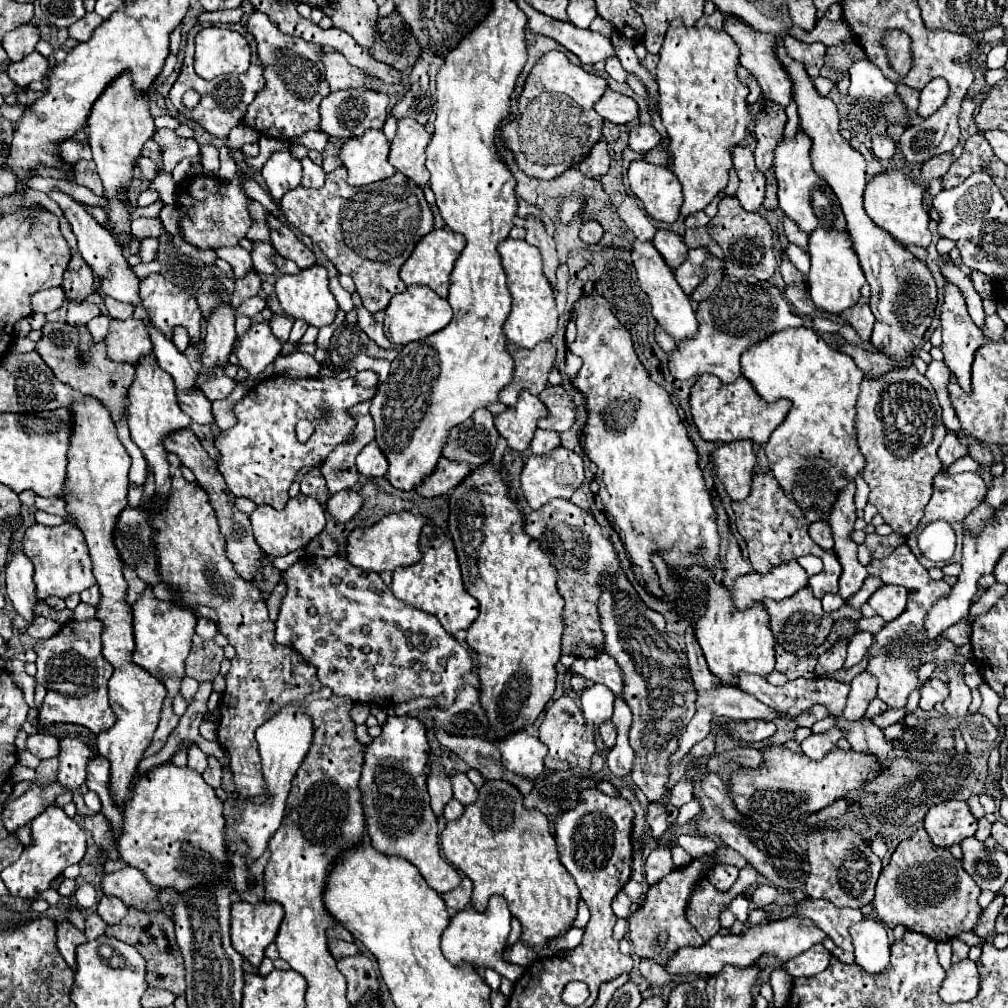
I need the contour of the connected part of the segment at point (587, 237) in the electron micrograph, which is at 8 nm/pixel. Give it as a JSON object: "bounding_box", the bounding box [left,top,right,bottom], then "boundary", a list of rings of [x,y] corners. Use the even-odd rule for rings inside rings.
{"bounding_box":[578,220,604,244],"boundary":[[[588,220],[588,222],[582,224],[578,236],[580,236],[580,240],[584,244],[598,244],[602,240],[602,236],[604,236],[604,228],[596,220]]]}

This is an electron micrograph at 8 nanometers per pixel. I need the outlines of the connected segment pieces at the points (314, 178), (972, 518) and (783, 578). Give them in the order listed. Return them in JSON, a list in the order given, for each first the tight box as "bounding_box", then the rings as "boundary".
[{"bounding_box":[300,158,326,188],"boundary":[[[302,158],[300,162],[302,162],[302,182],[300,184],[306,188],[322,186],[324,178],[326,178],[324,170],[318,164],[314,164],[310,158]]]},{"bounding_box":[964,504,994,530],"boundary":[[[980,504],[972,510],[972,514],[964,520],[964,524],[970,528],[970,530],[980,530],[980,526],[984,524],[984,518],[992,516],[994,514],[994,508],[988,506],[988,504]]]},{"bounding_box":[732,560,808,610],"boundary":[[[796,560],[778,566],[768,574],[746,574],[734,580],[732,588],[732,604],[736,610],[748,610],[754,604],[774,598],[782,600],[796,594],[800,588],[808,584],[808,574]]]}]

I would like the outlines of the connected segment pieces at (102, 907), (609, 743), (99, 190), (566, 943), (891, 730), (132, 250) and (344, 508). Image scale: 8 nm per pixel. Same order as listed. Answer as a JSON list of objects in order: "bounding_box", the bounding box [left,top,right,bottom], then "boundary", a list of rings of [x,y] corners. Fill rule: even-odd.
[{"bounding_box":[96,896,128,924],"boundary":[[[102,896],[100,902],[98,902],[98,908],[96,912],[100,914],[100,918],[106,922],[106,924],[116,924],[124,918],[124,914],[128,912],[128,908],[124,906],[124,902],[116,896]]]},{"bounding_box":[598,720,616,750],"boundary":[[[612,720],[602,722],[602,724],[598,726],[598,732],[600,732],[600,738],[602,738],[604,746],[606,746],[608,750],[612,750],[614,744],[616,744],[616,726],[612,724]]]},{"bounding_box":[74,160,104,196],"boundary":[[[84,160],[84,162],[74,164],[74,180],[76,180],[76,184],[92,190],[96,196],[103,196],[104,188],[100,182],[100,176],[96,174],[96,164],[92,160]]]},{"bounding_box":[548,928,584,950],"boundary":[[[572,928],[572,930],[568,930],[568,934],[564,934],[564,938],[560,938],[560,942],[552,942],[552,944],[548,944],[548,948],[560,948],[560,950],[576,948],[582,942],[582,934],[584,934],[582,928]]]},{"bounding_box":[883,719,908,741],"boundary":[[[903,719],[884,729],[883,733],[888,740],[890,741],[897,740],[903,735],[903,733],[906,731],[907,728],[908,726]]]},{"bounding_box":[128,218,162,255],"boundary":[[[136,218],[132,220],[132,236],[134,236],[134,244],[130,244],[128,253],[130,255],[138,254],[138,244],[144,240],[144,238],[150,238],[150,236],[160,236],[160,230],[162,230],[162,222],[160,218]]]},{"bounding_box":[326,490,362,522],"boundary":[[[342,490],[328,498],[326,508],[338,522],[348,522],[362,508],[362,498],[356,490]]]}]

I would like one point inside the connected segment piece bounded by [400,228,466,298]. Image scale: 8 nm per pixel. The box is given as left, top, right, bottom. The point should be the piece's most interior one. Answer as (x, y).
(430, 264)

